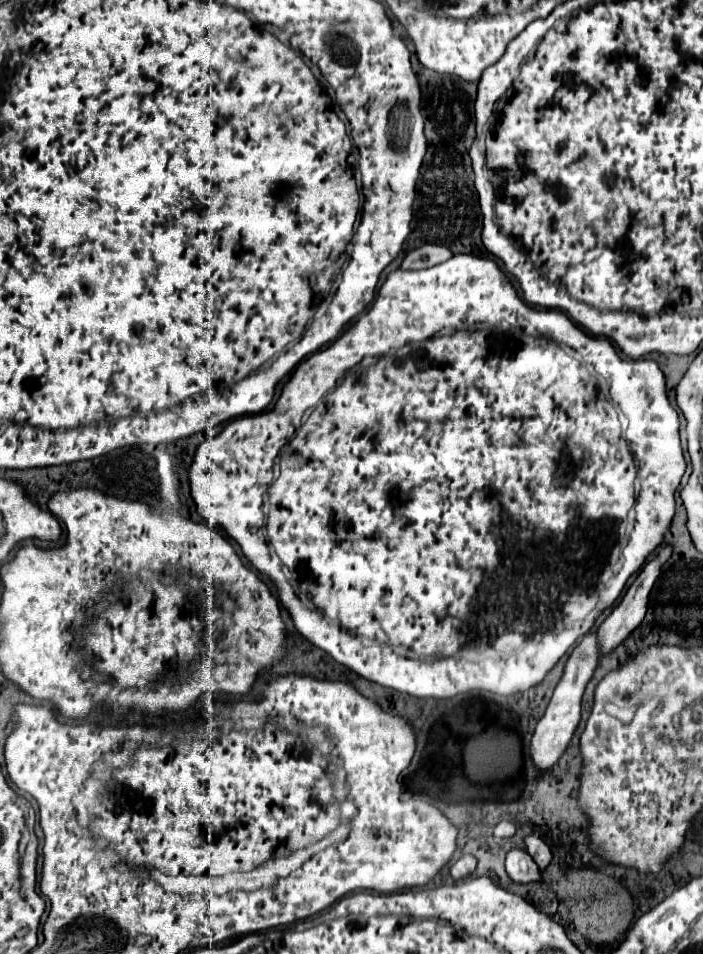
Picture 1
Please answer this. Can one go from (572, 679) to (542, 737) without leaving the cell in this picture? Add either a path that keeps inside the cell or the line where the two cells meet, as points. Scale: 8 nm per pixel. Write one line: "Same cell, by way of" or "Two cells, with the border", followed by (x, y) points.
Same cell, by way of (548, 735)

